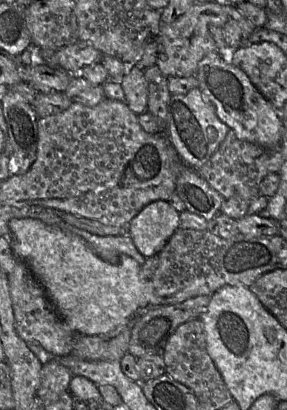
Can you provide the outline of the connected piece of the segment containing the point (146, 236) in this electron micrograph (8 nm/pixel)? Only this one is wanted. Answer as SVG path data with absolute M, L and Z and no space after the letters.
M168 201L146 205L129 223L128 234L145 257L158 255L180 226L180 213Z

